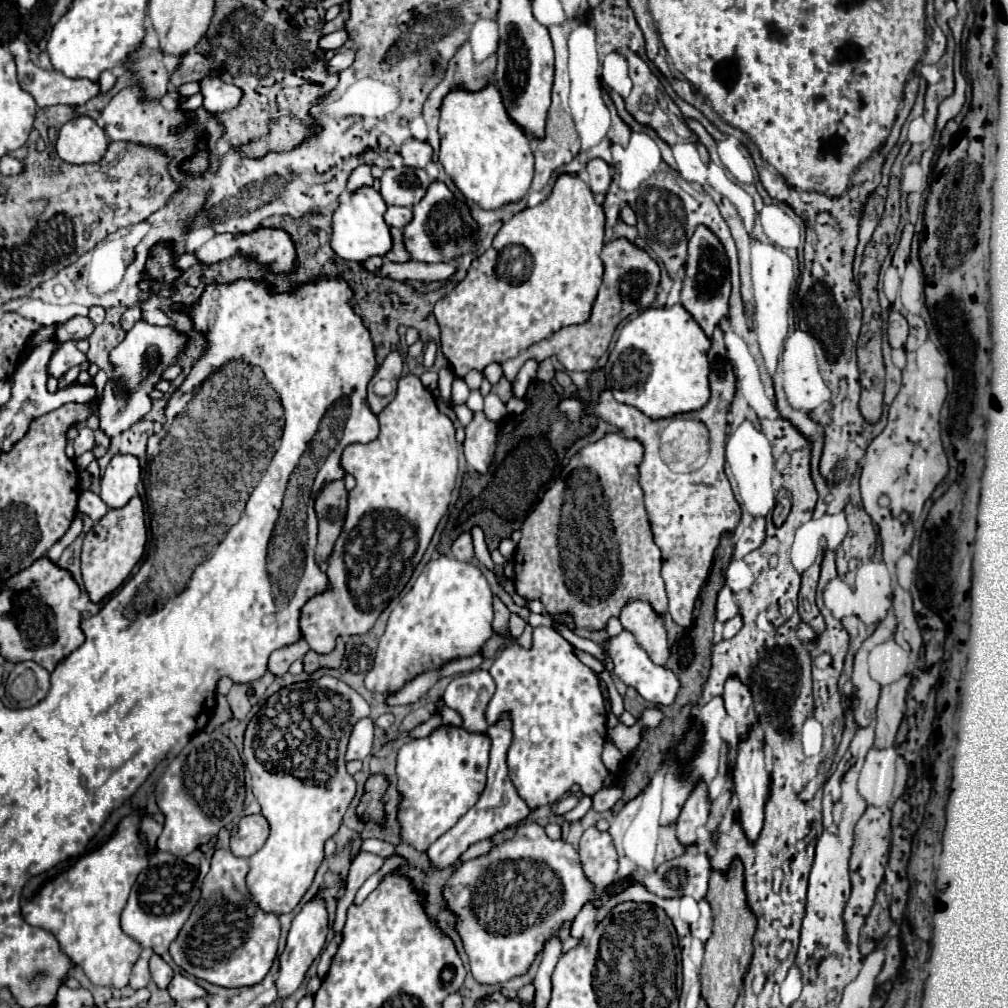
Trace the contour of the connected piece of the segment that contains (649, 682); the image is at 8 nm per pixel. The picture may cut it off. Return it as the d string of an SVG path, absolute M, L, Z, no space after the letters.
M622 631L618 637L608 641L608 651L612 655L614 661L614 671L616 675L624 681L624 685L634 687L648 703L652 705L670 705L676 699L678 693L678 679L672 671L668 671L666 667L658 667L650 661L650 657L646 655L646 651L642 651L636 643L634 637L628 631Z

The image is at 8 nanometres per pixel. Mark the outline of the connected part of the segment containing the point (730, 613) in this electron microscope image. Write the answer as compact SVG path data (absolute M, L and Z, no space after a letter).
M722 587L722 591L718 593L718 603L716 603L716 619L726 623L728 619L738 615L738 605L734 599L734 593L730 591L730 587Z

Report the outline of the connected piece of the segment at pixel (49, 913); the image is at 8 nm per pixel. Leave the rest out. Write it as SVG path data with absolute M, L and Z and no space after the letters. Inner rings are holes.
M124 817L120 827L116 829L116 833L110 837L108 843L104 843L102 847L94 849L88 855L82 855L68 871L64 871L62 875L58 875L56 879L46 883L22 907L22 917L34 927L42 927L42 929L50 931L58 939L62 953L66 953L66 957L74 965L78 965L94 985L100 985L100 987L124 989L128 985L130 971L142 953L142 945L138 941L134 941L132 937L128 937L120 929L120 913L128 901L128 893L130 893L136 877L148 863L148 849L140 839L138 825L140 825L138 817Z

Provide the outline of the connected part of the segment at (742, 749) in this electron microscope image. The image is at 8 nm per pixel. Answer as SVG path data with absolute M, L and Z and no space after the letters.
M752 729L748 739L738 745L738 757L736 757L736 765L734 765L732 775L734 775L734 793L738 797L736 819L740 821L750 845L754 845L758 841L758 835L760 835L762 825L764 825L764 805L766 805L766 799L770 793L770 789L768 789L770 781L768 781L768 771L766 771L766 763L764 763L764 751L762 751L762 743L756 735L756 729Z

